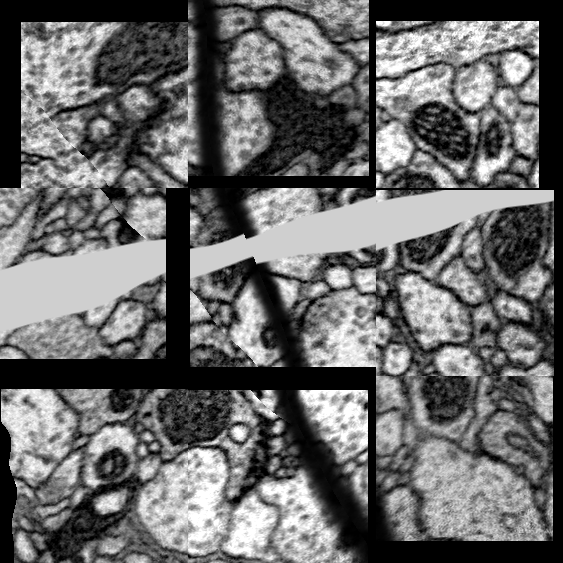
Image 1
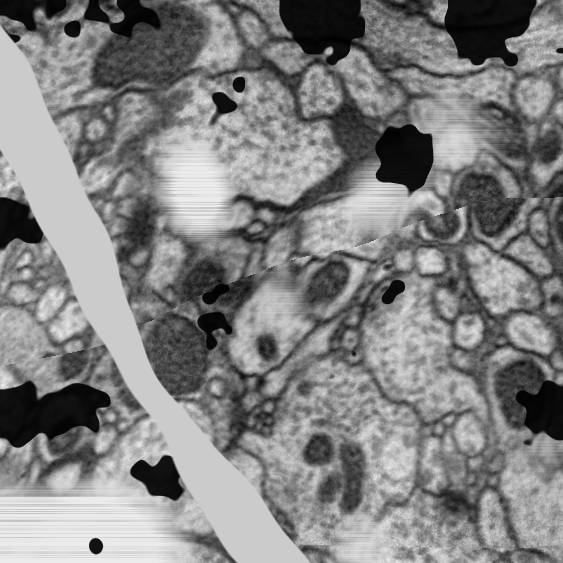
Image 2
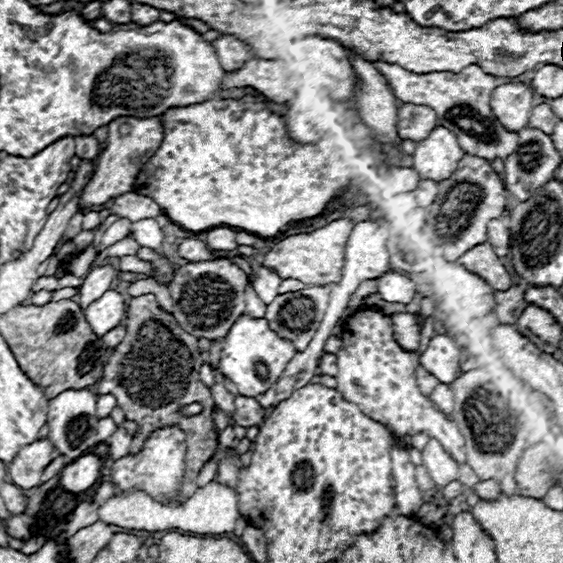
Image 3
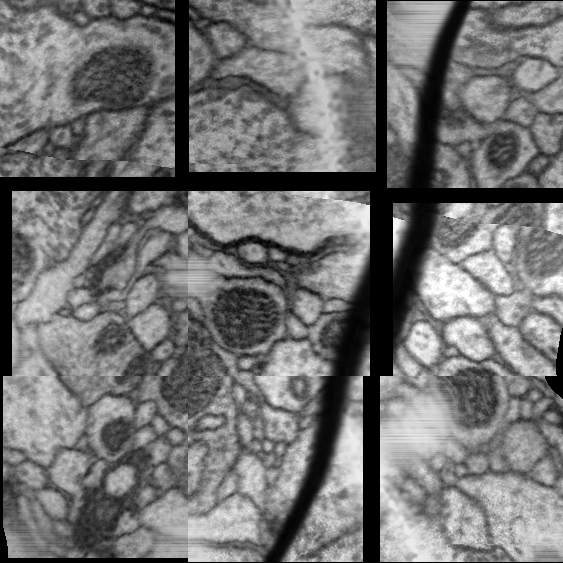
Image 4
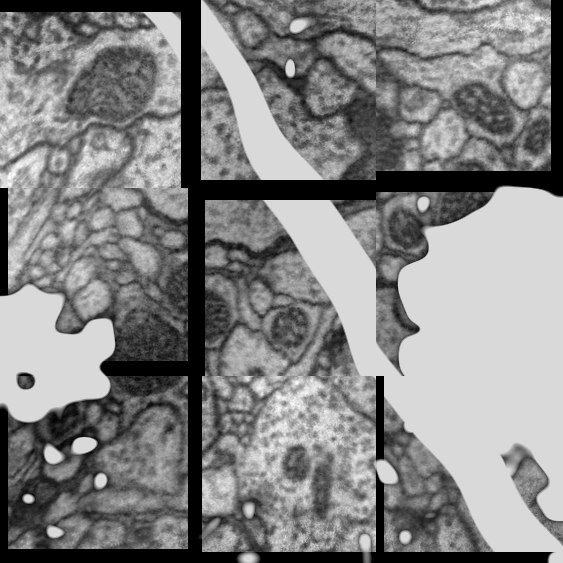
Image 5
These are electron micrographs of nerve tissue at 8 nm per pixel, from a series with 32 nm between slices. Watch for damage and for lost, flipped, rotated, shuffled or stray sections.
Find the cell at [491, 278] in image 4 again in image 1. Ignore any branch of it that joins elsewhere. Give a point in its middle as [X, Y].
[456, 276]

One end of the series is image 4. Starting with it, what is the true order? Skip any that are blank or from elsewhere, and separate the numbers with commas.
4, 3, 5, 2, 1

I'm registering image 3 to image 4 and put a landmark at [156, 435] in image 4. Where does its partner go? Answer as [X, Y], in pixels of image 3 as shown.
[115, 429]

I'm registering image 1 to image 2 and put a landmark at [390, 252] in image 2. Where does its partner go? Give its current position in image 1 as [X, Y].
[321, 273]

